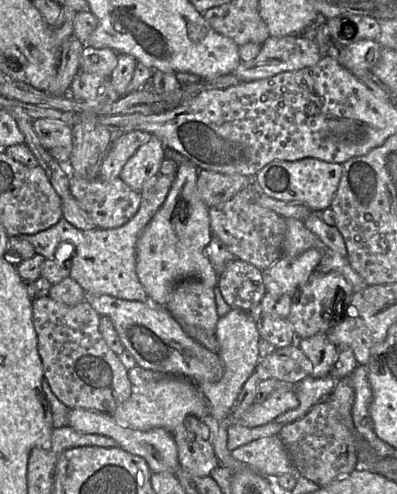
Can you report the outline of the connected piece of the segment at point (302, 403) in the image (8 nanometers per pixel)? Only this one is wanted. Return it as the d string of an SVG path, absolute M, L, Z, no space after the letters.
M330 374L322 378L309 376L298 382L294 387L294 392L299 401L298 407L284 412L276 417L274 421L285 426L304 417L318 403L320 398L332 393L337 382L338 380Z

